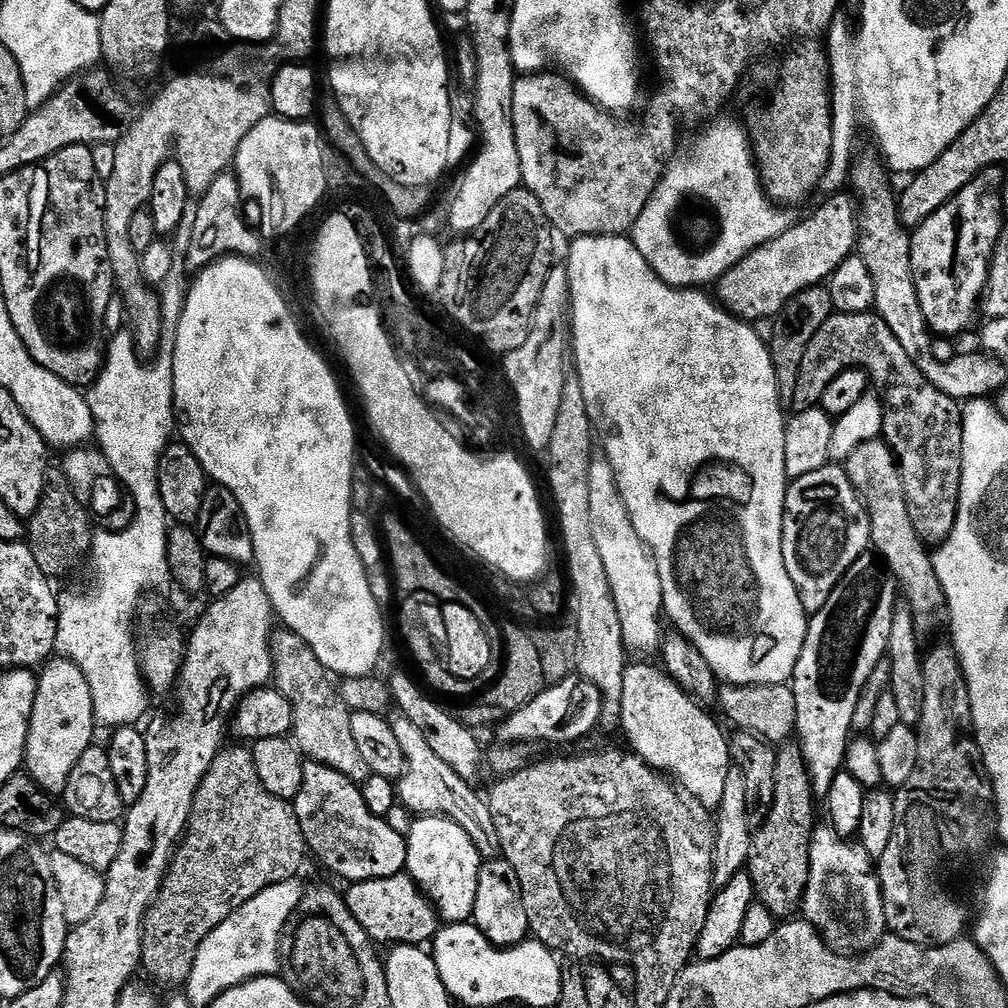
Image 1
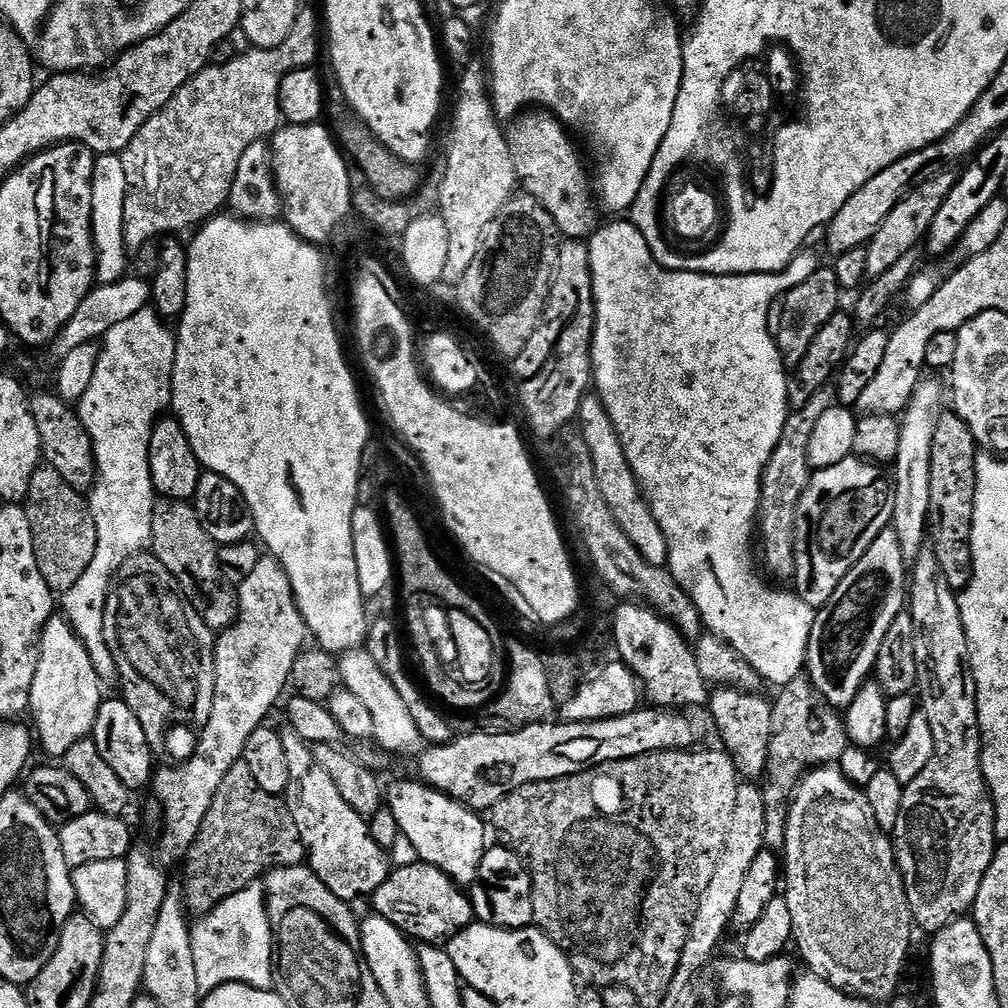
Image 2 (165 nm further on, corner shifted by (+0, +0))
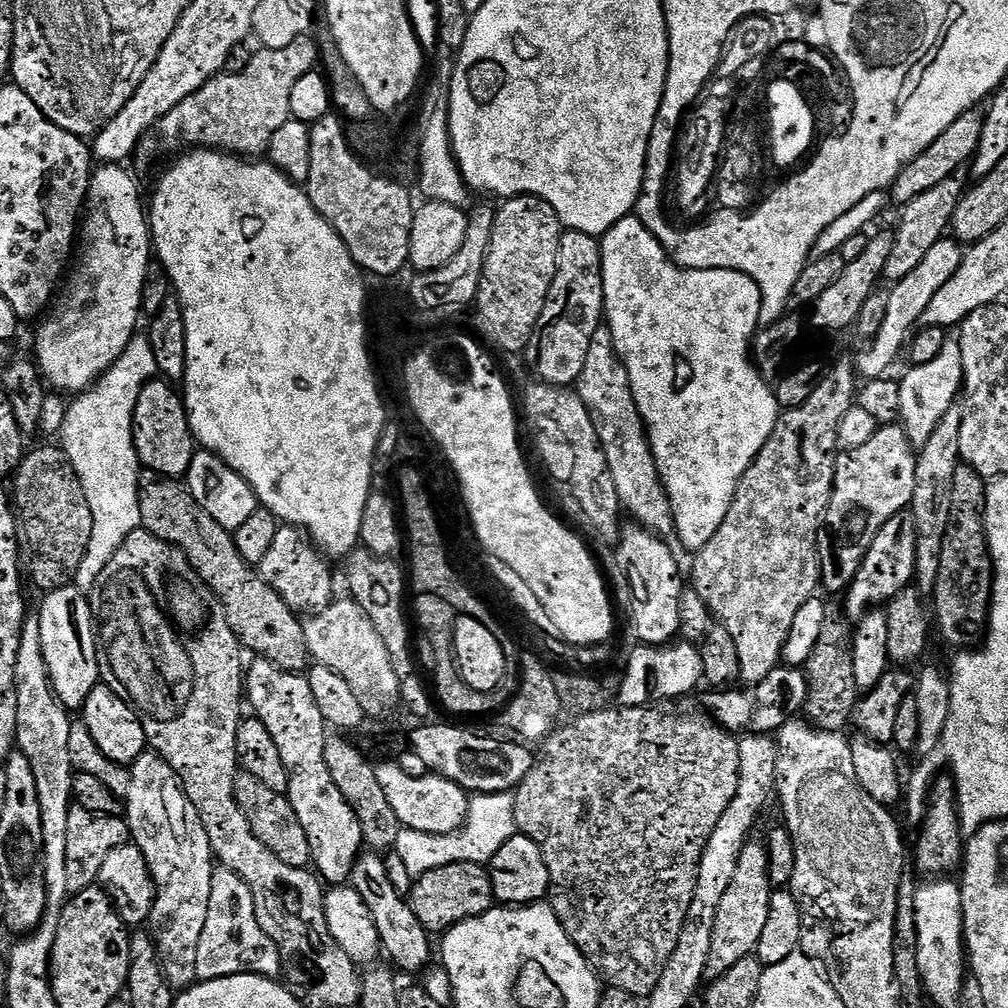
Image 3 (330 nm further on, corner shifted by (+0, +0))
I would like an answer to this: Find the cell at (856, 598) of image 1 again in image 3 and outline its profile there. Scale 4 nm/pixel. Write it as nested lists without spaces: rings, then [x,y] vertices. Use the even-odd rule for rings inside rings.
[[[911,511],[896,512],[884,523],[874,538],[858,574],[846,589],[848,601],[842,608],[847,619],[859,622],[869,610],[887,605],[900,592],[913,583],[916,574],[916,531]]]

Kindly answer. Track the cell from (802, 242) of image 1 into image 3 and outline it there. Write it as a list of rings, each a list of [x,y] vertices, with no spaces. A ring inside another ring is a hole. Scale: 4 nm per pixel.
[[[979,107],[971,108],[970,111],[962,113],[922,154],[918,154],[898,174],[898,178],[892,183],[890,189],[890,200],[896,206],[903,206],[914,202],[918,194],[926,194],[938,186],[938,182],[946,182],[946,178],[957,175],[960,167],[967,165],[978,150],[978,142],[982,138],[982,126],[984,125],[984,112]]]

